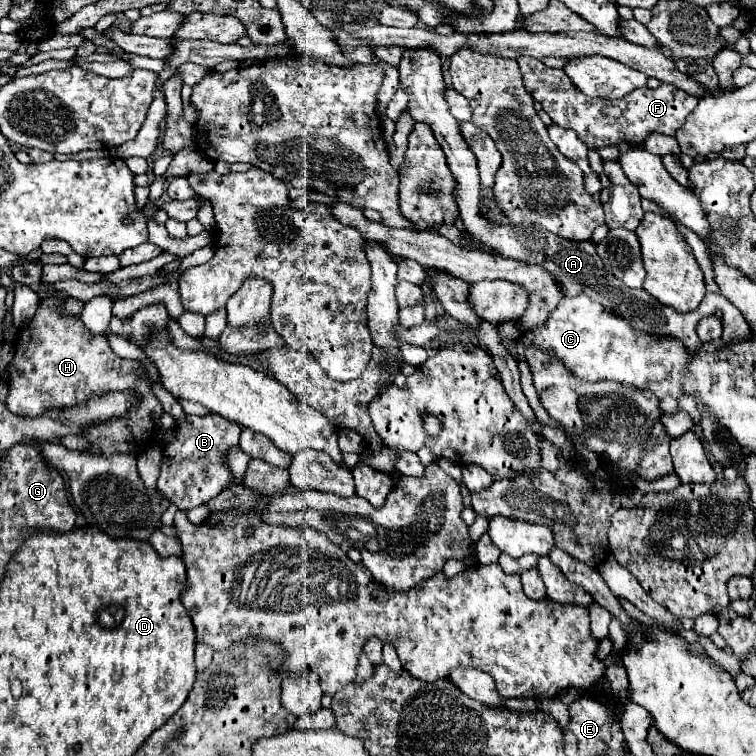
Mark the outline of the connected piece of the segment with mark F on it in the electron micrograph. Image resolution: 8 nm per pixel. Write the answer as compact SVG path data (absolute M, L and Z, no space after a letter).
M531 56L517 58L519 70L523 74L523 82L527 92L535 102L543 106L543 110L551 116L551 120L563 128L571 128L577 132L581 142L591 148L617 146L621 140L629 140L633 144L645 142L645 138L653 132L675 136L675 132L685 124L687 114L697 106L697 96L683 92L673 84L659 84L657 88L637 88L633 94L627 94L619 100L605 102L603 98L589 98L581 94L569 76L563 70L547 68L541 60Z

